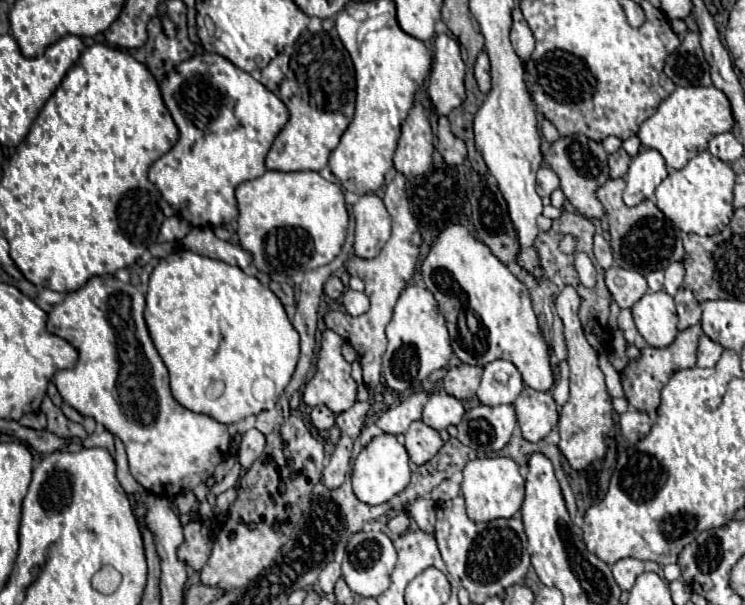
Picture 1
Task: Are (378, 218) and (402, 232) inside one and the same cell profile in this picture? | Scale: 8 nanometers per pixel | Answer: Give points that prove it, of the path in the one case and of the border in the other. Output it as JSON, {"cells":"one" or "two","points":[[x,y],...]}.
{"cells":"two","points":[[352,255],[363,260],[370,260],[371,258],[378,257],[381,250],[385,247],[392,232],[392,222],[385,204]]}

